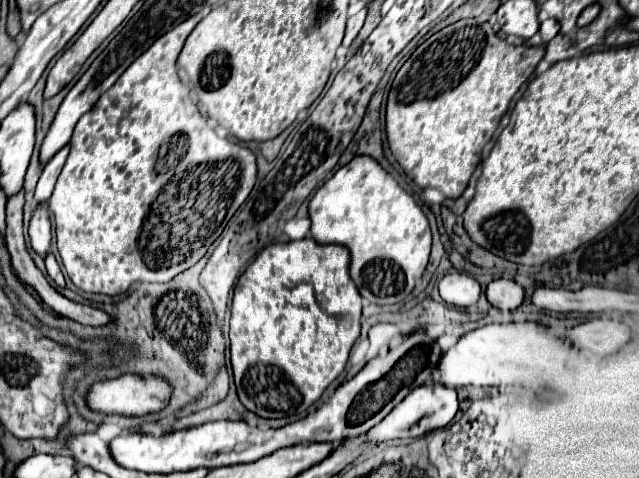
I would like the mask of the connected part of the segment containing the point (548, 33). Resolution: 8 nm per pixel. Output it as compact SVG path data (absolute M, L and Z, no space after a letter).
M545 19L545 21L541 23L539 35L541 35L543 43L549 43L557 33L559 33L559 23L557 23L555 19Z

